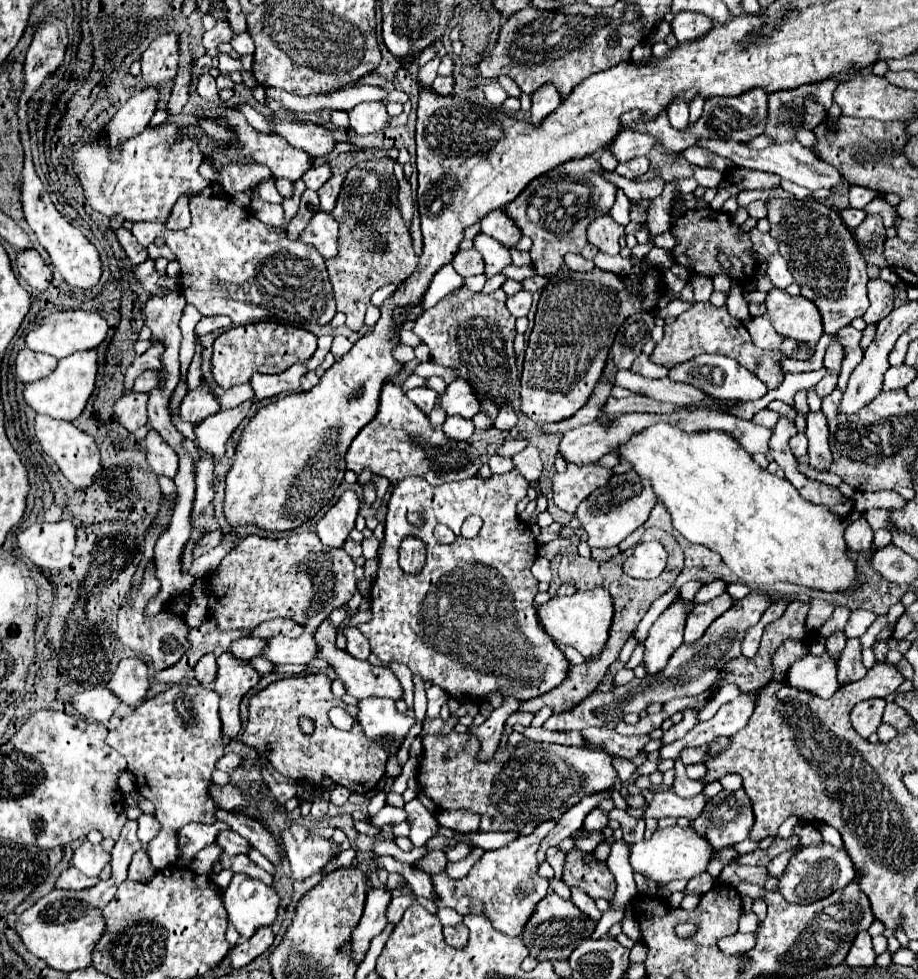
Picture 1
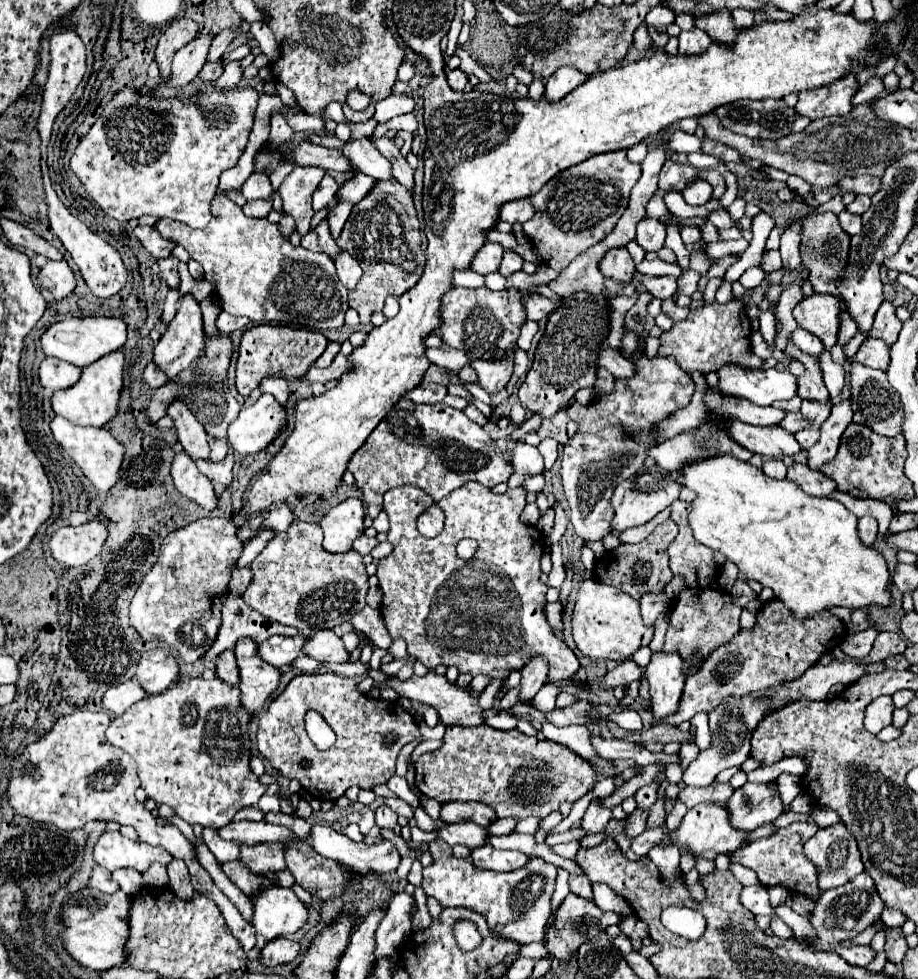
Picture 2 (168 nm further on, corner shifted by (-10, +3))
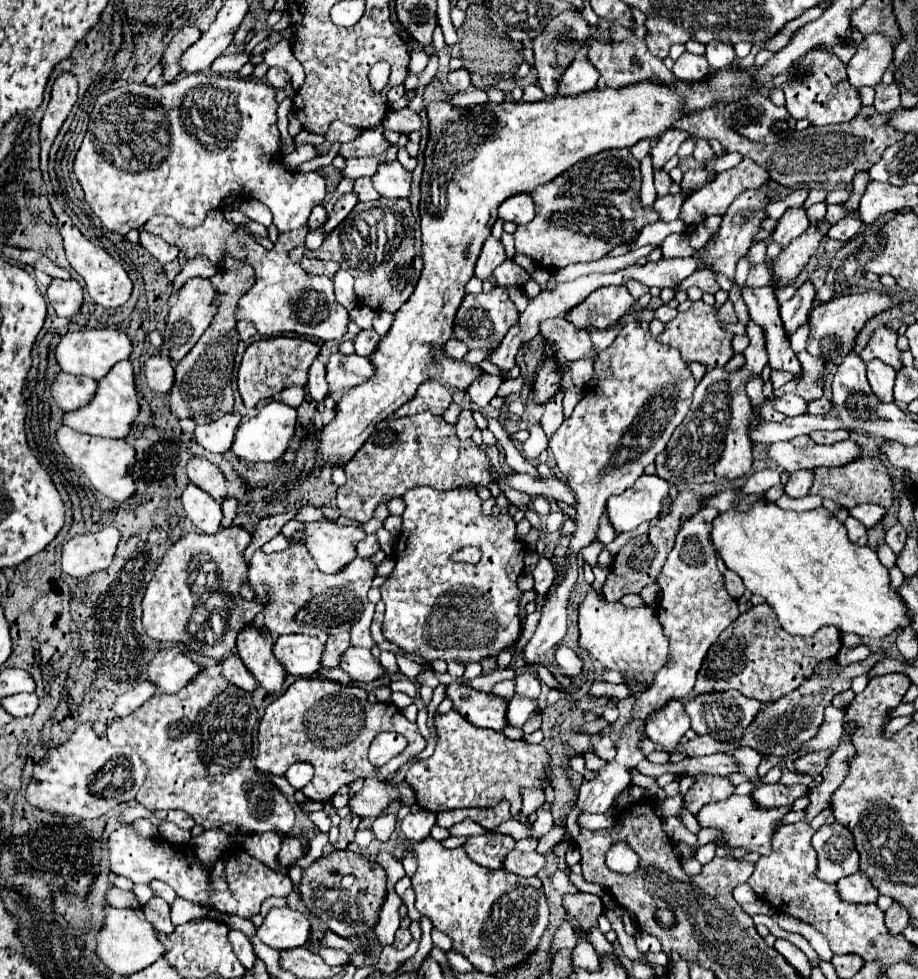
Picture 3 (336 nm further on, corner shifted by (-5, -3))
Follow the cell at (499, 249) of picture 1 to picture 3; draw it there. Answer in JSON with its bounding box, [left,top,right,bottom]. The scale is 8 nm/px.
[494,260,530,288]

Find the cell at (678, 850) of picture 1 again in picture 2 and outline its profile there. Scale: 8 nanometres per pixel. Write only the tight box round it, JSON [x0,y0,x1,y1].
[657,804,745,860]

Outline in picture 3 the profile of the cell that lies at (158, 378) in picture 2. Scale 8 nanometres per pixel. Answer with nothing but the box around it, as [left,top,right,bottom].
[146,354,174,394]

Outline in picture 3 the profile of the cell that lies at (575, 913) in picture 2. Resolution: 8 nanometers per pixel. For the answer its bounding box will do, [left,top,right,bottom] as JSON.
[564,892,602,930]

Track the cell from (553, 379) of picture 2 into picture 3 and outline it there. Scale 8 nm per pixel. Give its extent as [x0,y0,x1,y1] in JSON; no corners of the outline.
[534,360,560,402]

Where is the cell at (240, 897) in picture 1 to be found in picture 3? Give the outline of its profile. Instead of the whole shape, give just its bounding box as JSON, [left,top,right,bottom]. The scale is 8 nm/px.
[258,908,310,950]

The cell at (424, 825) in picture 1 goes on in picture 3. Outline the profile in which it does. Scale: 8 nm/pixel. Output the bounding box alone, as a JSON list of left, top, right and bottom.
[462,834,514,870]

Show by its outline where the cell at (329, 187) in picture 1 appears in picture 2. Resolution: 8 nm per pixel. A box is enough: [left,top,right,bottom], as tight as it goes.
[335,172,375,204]

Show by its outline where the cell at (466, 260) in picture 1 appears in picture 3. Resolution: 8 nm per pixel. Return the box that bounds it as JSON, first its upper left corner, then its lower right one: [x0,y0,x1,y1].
[476,236,506,280]

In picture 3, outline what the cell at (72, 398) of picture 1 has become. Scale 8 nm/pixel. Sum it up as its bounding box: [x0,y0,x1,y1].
[64,360,140,438]

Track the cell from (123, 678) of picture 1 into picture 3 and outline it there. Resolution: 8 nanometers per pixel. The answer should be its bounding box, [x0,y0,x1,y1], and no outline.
[148,644,202,694]

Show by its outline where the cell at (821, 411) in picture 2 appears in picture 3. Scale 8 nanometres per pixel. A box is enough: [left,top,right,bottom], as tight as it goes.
[808,396,832,414]

